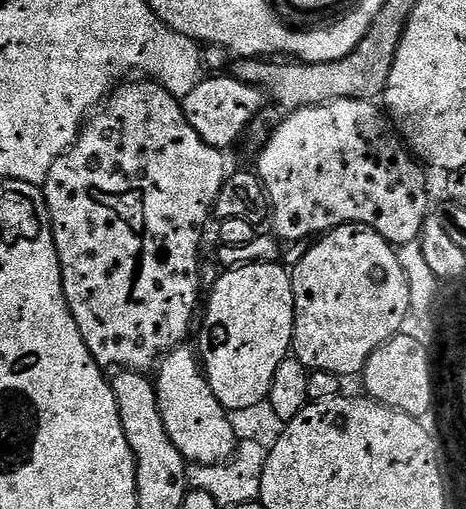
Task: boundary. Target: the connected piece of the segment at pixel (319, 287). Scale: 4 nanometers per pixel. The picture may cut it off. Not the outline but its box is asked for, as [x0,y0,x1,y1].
[291,225,411,379]

